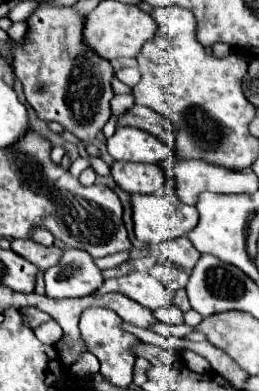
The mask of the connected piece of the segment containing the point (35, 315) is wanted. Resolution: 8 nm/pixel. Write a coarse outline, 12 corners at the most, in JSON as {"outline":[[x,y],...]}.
{"outline":[[21,309],[27,327],[49,321],[49,315],[37,309]]}

